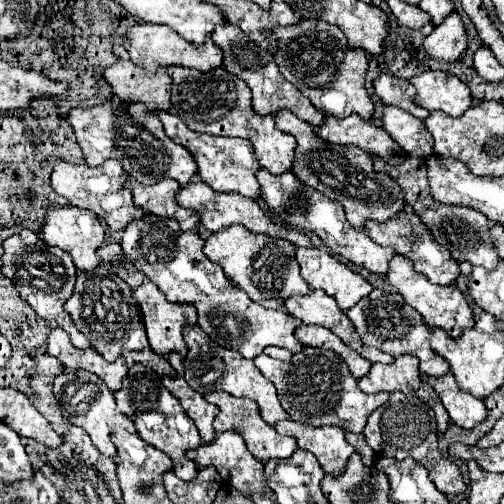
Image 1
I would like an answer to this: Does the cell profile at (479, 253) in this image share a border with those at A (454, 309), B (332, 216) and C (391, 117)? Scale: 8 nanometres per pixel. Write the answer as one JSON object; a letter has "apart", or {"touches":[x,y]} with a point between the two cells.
{"A":"apart","B":"apart","C":{"touches":[416,157]}}

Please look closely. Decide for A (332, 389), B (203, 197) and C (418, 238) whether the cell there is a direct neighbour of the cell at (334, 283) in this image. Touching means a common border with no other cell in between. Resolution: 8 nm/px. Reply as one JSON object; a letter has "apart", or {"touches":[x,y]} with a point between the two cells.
{"A":"apart","B":{"touches":[304,246]},"C":"apart"}

